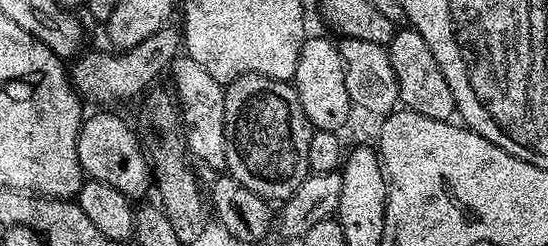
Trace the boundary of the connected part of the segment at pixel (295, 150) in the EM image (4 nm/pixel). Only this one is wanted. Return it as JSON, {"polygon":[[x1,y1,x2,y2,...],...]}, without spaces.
{"polygon":[[243,74,226,83,223,99,227,133,226,173,249,188,249,192,257,192,259,198,290,198,309,173,309,140,313,133,294,85,263,74]]}

